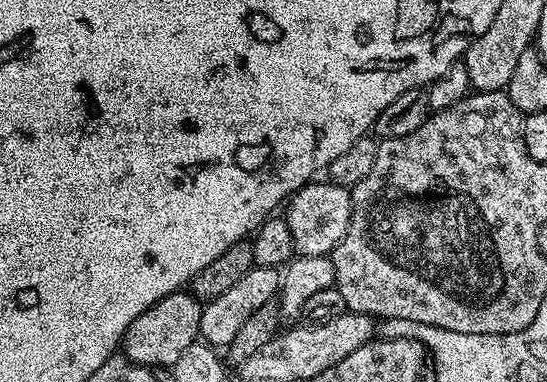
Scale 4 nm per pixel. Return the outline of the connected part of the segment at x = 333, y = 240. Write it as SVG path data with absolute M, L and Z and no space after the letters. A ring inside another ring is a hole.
M310 182L289 197L283 208L287 226L291 230L291 242L298 256L329 256L333 247L347 234L347 226L353 213L353 198L348 188L340 184Z

